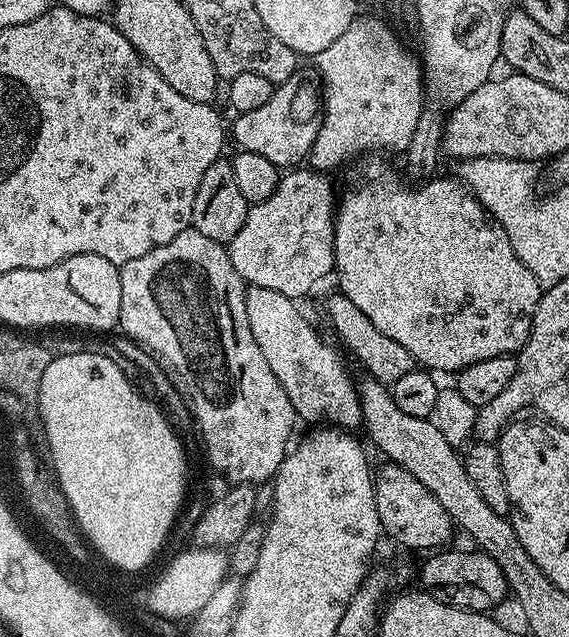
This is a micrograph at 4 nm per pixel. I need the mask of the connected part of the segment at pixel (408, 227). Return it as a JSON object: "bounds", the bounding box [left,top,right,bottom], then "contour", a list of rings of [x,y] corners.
{"bounds":[333,157,543,373],"contour":[[[369,157],[364,160],[366,163],[357,171],[358,187],[351,188],[342,199],[340,196],[335,207],[333,265],[335,280],[337,279],[338,285],[341,286],[338,287],[340,294],[346,295],[359,308],[359,313],[363,313],[371,320],[371,325],[375,325],[375,329],[380,329],[384,335],[391,337],[391,341],[399,341],[399,345],[403,345],[403,349],[407,349],[407,353],[411,353],[414,360],[430,372],[456,373],[467,365],[475,365],[475,361],[487,361],[487,357],[516,356],[531,333],[535,309],[541,300],[543,288],[535,273],[531,273],[531,269],[527,269],[527,265],[523,265],[523,261],[515,257],[515,249],[511,249],[507,233],[494,221],[488,209],[473,196],[472,191],[461,182],[460,178],[429,177],[416,185],[409,185],[413,187],[405,187],[406,180],[404,178],[401,180],[381,159],[384,158]]]}

